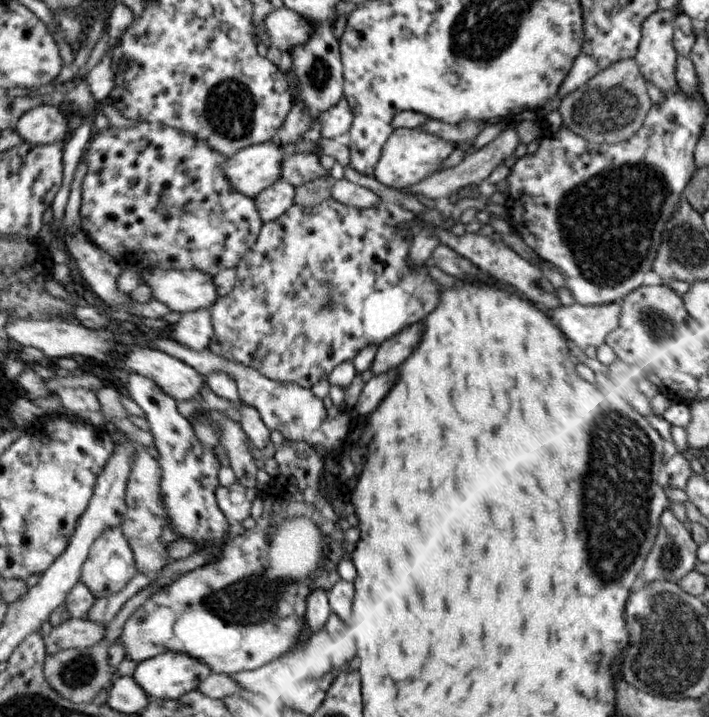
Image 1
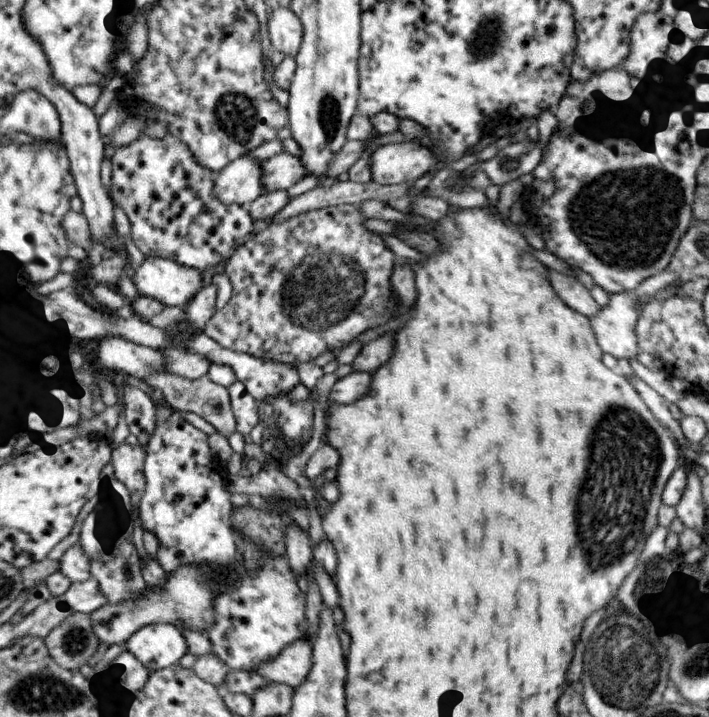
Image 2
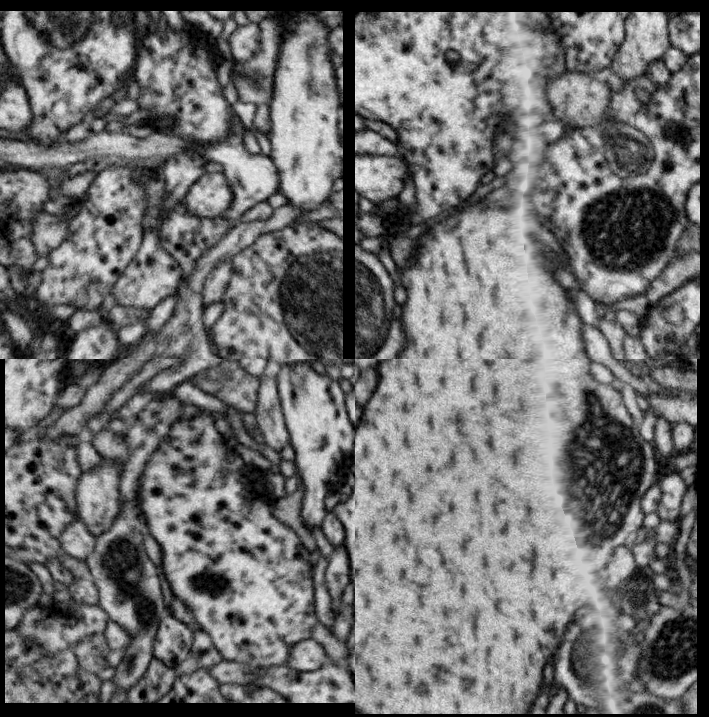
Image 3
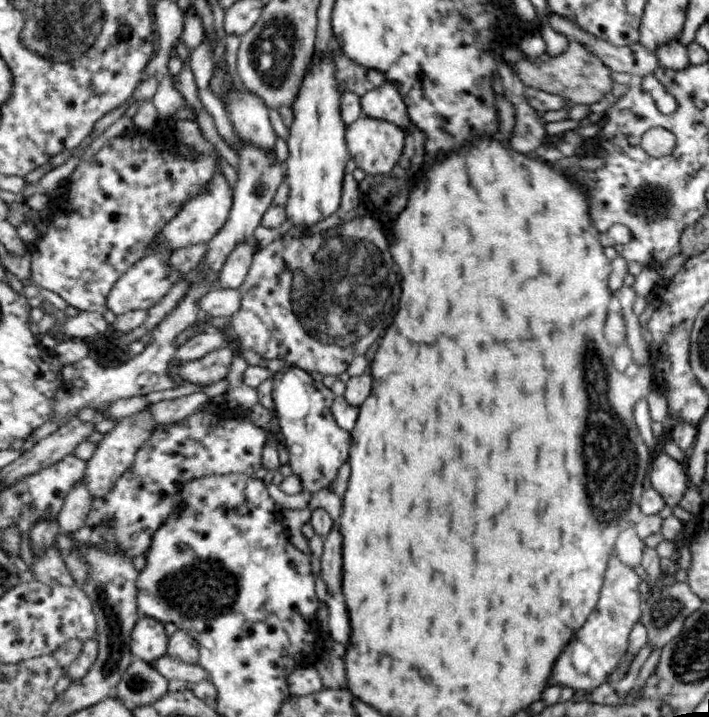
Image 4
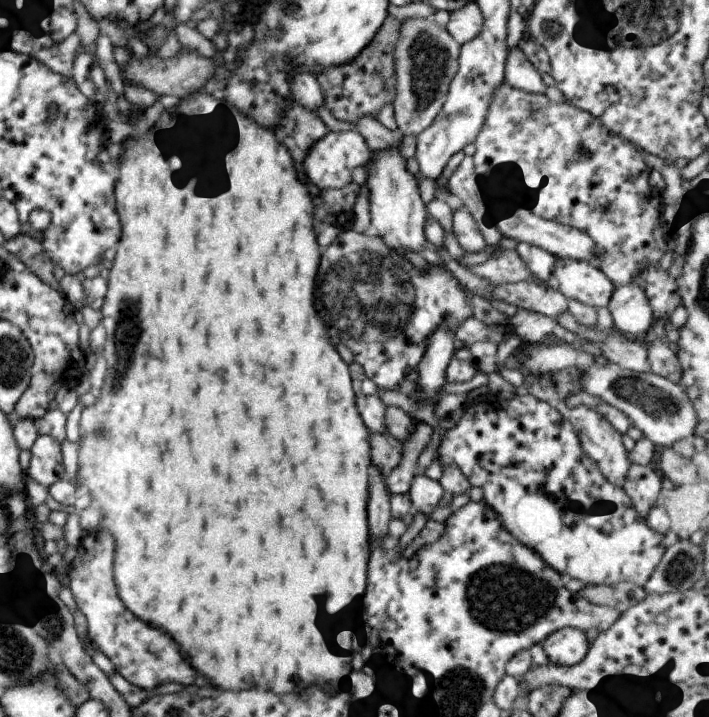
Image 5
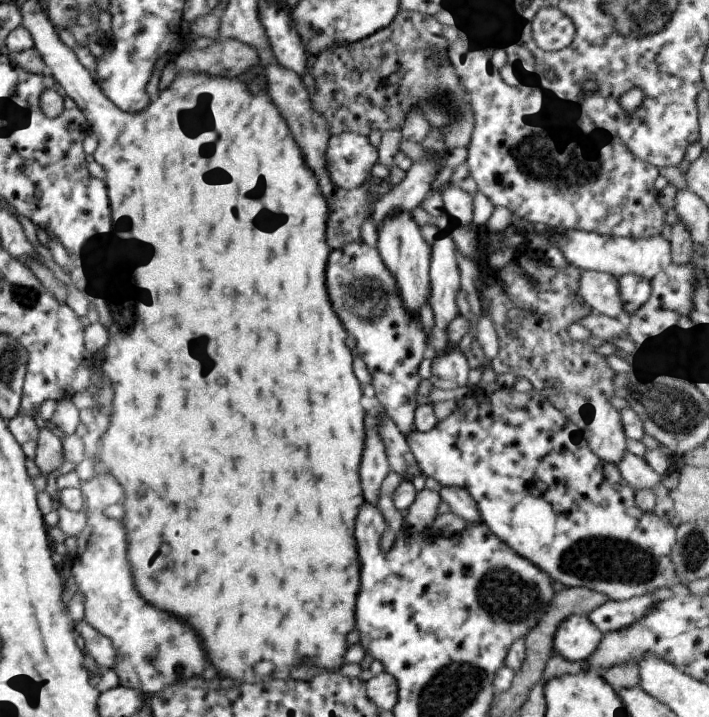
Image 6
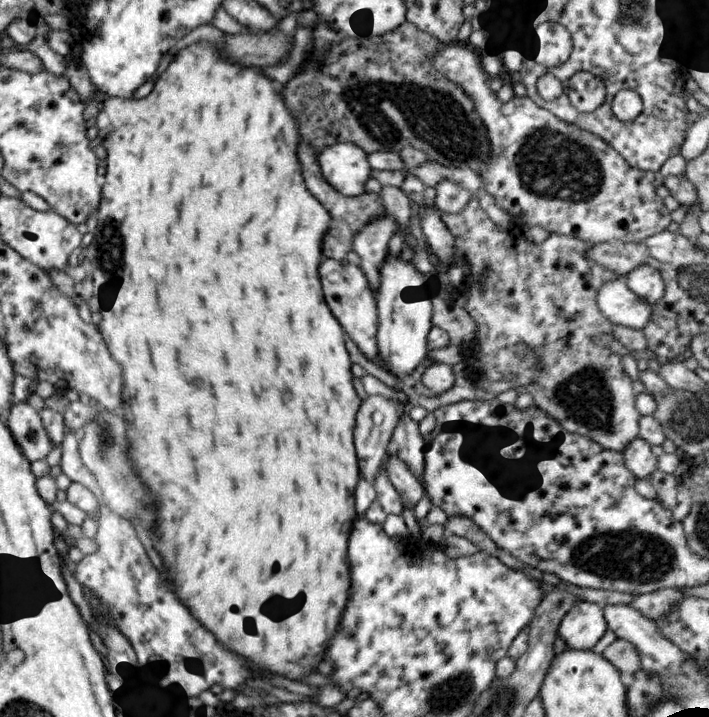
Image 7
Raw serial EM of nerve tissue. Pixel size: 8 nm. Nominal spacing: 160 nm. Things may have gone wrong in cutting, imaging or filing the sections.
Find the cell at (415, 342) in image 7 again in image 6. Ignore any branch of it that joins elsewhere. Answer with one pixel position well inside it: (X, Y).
(399, 244)

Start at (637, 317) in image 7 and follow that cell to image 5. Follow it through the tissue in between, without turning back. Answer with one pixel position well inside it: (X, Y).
(580, 281)

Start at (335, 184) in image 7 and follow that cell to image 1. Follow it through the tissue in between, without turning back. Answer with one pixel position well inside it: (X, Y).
(409, 157)

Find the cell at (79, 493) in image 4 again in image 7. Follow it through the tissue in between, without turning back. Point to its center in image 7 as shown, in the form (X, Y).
(639, 462)

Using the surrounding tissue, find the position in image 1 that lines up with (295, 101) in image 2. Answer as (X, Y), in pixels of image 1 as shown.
(285, 96)

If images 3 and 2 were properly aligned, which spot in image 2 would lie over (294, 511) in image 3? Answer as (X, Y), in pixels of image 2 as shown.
(270, 509)

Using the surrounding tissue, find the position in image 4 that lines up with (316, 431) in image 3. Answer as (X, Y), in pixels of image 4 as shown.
(309, 433)

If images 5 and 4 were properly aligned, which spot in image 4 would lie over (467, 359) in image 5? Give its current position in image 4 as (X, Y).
(256, 362)

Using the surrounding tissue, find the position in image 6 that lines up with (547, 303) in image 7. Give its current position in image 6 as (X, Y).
(542, 297)

